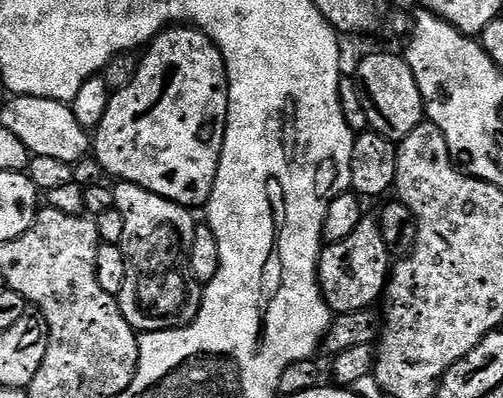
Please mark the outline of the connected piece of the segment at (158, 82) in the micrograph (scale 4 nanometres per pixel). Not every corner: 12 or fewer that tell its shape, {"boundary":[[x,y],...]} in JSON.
{"boundary":[[198,28],[153,39],[91,140],[110,177],[197,210],[229,79]]}

